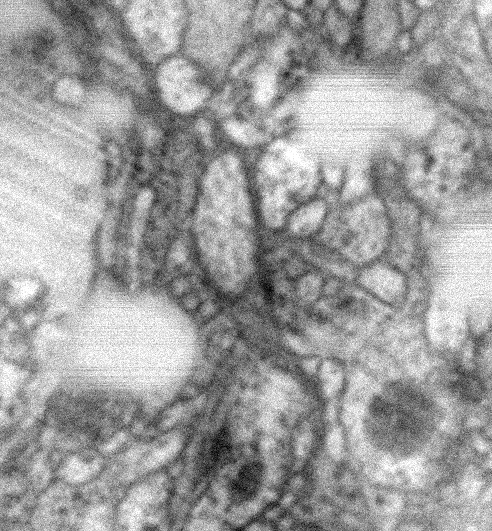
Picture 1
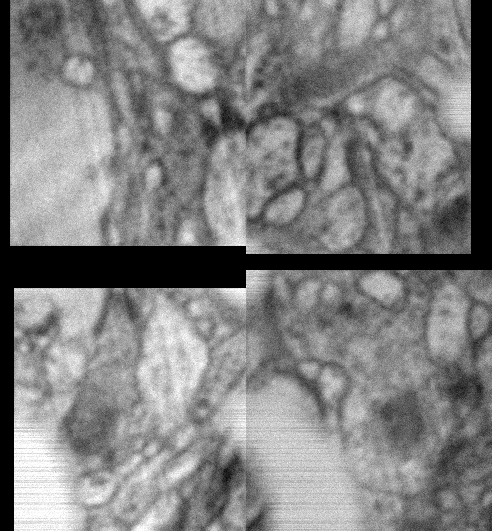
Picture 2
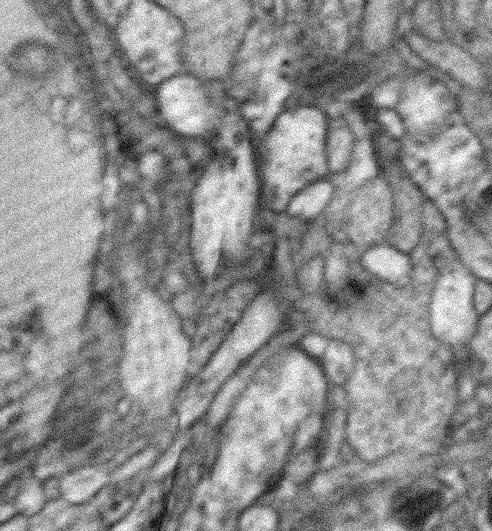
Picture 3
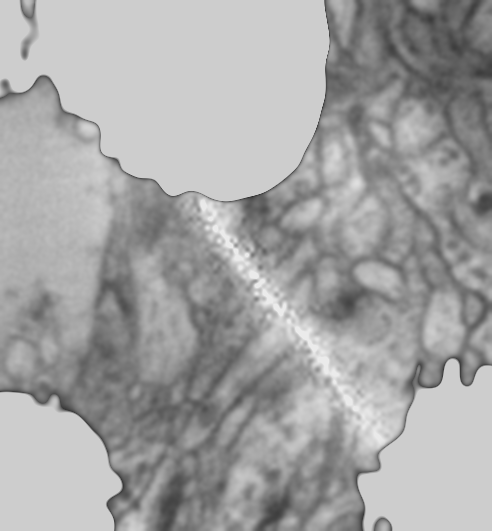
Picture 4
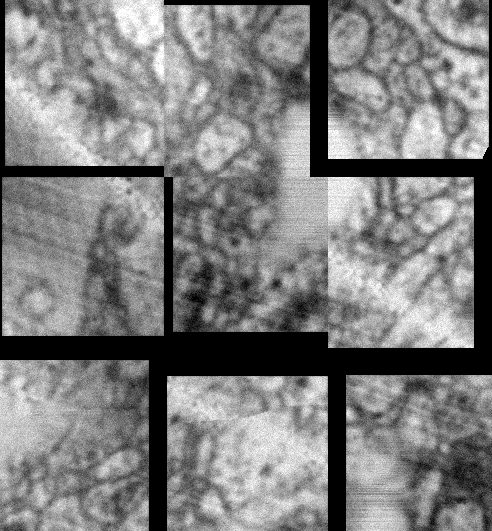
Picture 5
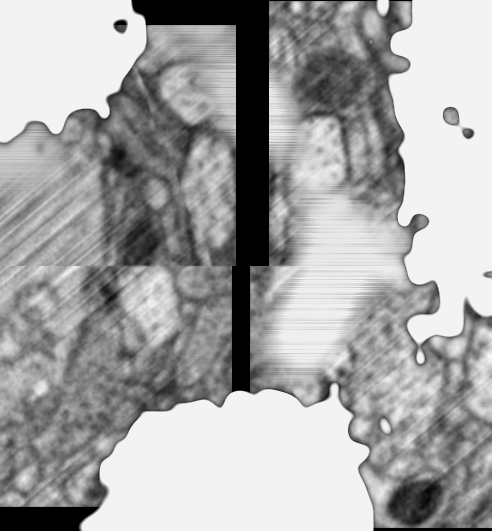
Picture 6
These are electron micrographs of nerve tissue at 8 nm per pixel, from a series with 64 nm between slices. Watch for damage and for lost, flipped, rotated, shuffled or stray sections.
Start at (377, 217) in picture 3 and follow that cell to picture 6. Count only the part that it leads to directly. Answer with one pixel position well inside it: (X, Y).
(392, 226)

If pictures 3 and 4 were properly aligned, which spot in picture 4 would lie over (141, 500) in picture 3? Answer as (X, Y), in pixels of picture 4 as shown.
(151, 488)

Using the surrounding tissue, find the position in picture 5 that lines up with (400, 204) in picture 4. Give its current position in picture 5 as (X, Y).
(380, 13)

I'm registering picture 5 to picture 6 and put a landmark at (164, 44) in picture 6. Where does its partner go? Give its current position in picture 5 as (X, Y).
(161, 19)

